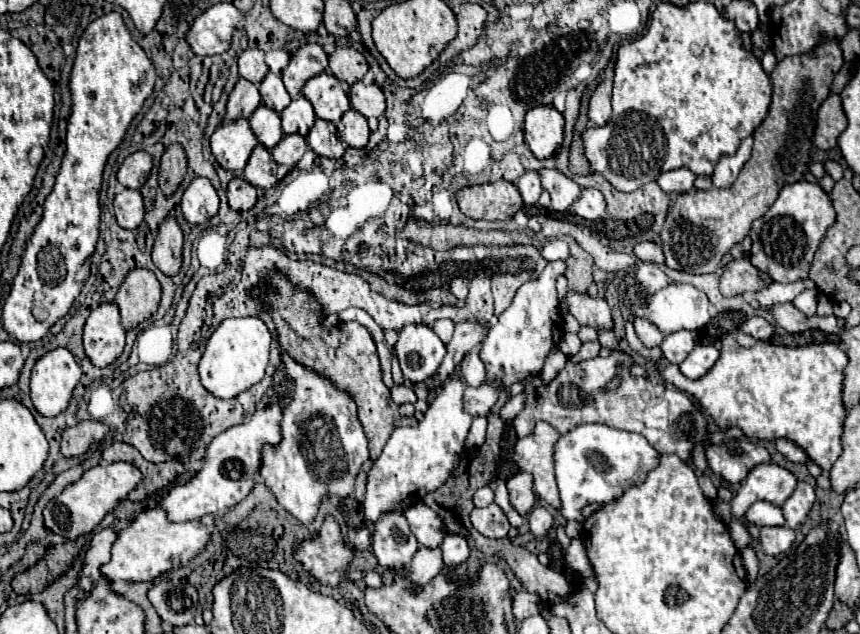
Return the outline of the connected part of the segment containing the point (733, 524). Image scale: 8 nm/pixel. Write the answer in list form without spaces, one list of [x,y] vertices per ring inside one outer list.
[[[731,521],[729,523],[729,531],[736,545],[736,548],[741,551],[744,547],[746,547],[753,538],[749,534],[746,525],[740,521]]]

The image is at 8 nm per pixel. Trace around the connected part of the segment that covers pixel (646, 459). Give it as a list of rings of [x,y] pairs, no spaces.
[[[582,423],[572,431],[560,435],[554,445],[554,469],[562,499],[562,515],[584,521],[580,509],[588,503],[602,503],[616,499],[626,487],[642,483],[646,471],[656,467],[658,451],[648,441],[630,431],[618,431],[600,423]]]

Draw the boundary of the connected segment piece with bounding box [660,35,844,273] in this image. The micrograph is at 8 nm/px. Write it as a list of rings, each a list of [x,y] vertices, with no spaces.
[[[822,35],[820,43],[812,51],[802,53],[802,55],[790,55],[776,63],[774,71],[770,73],[770,81],[774,87],[770,111],[768,111],[768,117],[762,121],[762,125],[752,135],[754,137],[752,157],[740,171],[740,177],[736,179],[736,183],[726,191],[710,189],[710,191],[682,193],[682,195],[678,195],[672,211],[668,213],[664,229],[660,233],[666,267],[678,269],[678,271],[684,269],[688,273],[714,273],[718,269],[724,253],[734,243],[740,243],[748,235],[754,219],[762,217],[768,211],[768,207],[774,203],[774,199],[778,197],[778,191],[784,187],[784,183],[788,185],[788,183],[796,183],[802,179],[804,171],[808,169],[808,155],[810,155],[810,147],[812,147],[810,137],[812,137],[814,125],[816,125],[816,111],[822,105],[822,101],[828,97],[834,75],[840,71],[840,67],[844,63],[842,59],[844,57],[842,57],[842,49],[840,49],[838,41]]]

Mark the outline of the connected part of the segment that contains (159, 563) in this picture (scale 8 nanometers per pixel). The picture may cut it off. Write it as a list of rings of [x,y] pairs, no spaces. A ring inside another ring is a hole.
[[[160,507],[148,509],[138,513],[128,527],[124,527],[114,545],[112,545],[112,559],[100,567],[100,573],[108,581],[152,581],[158,575],[188,563],[198,551],[206,547],[206,541],[214,529],[214,517],[206,515],[196,521],[186,523],[172,523],[166,519],[166,513]]]

